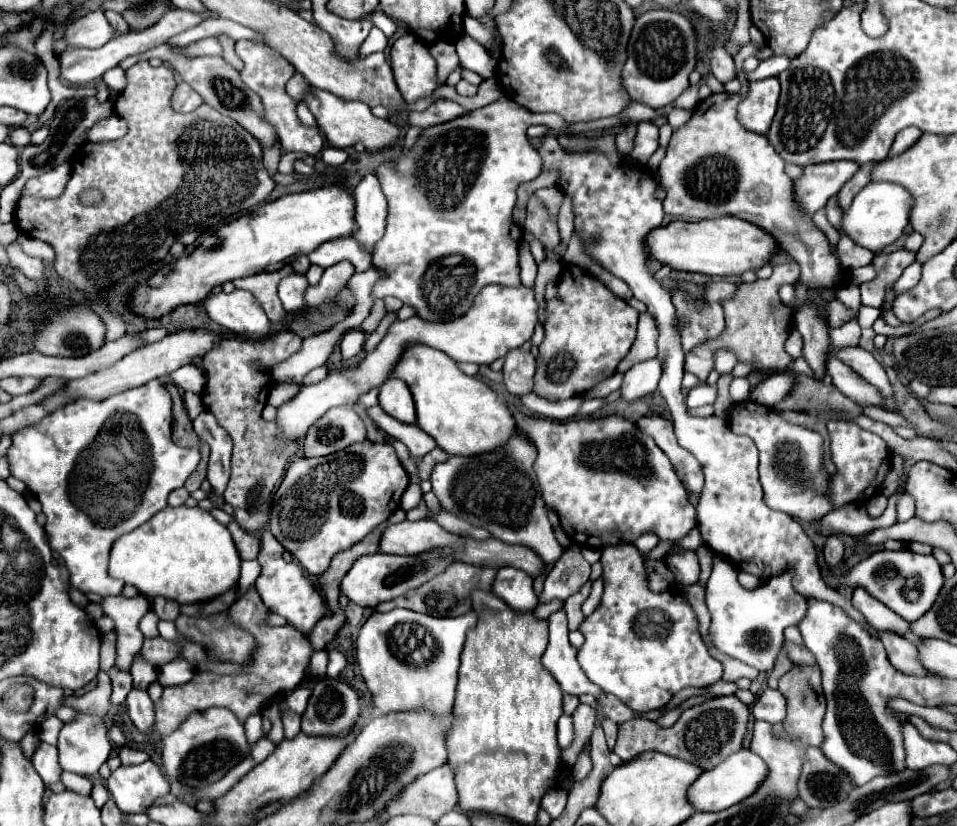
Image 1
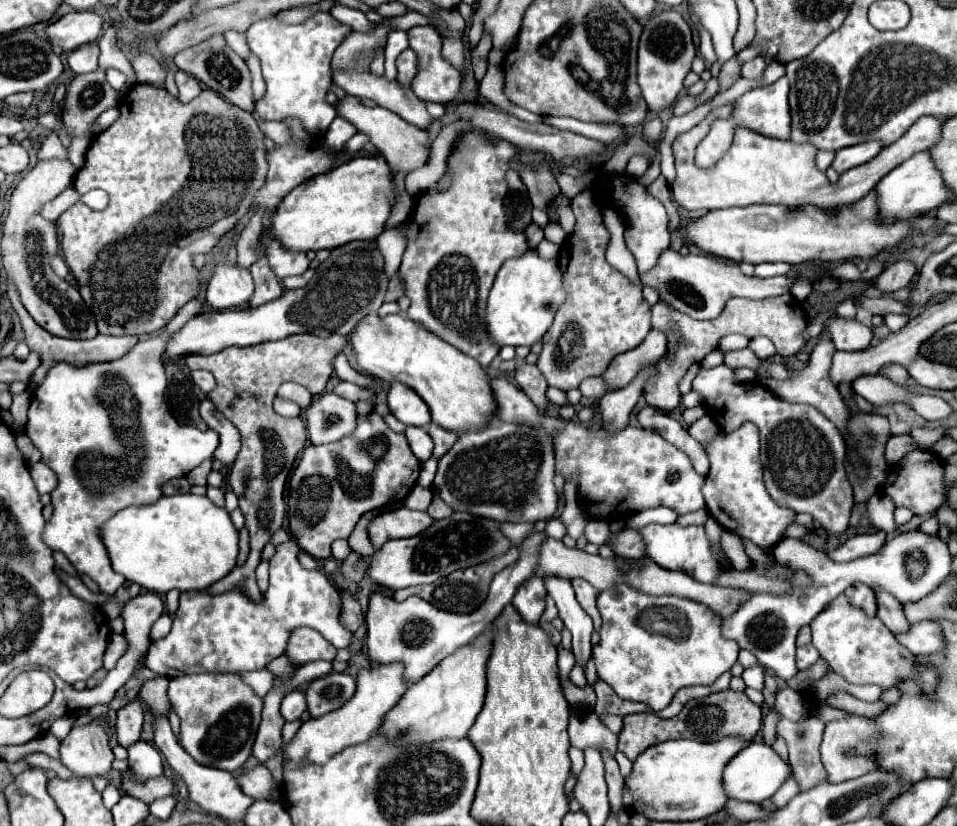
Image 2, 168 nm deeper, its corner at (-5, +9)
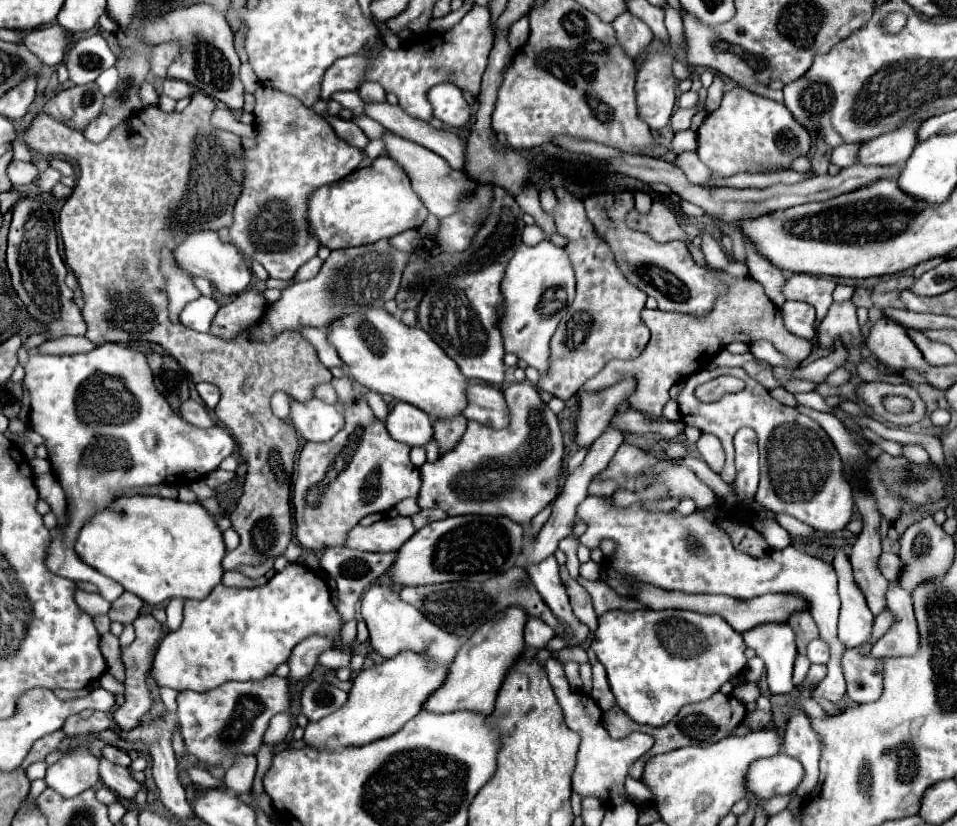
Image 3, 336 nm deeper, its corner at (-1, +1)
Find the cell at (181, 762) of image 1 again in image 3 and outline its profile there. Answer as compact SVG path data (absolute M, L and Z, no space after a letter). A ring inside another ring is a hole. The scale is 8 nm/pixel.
M274 673L260 681L228 681L206 693L182 691L178 695L178 719L186 751L210 765L230 765L236 755L256 753L262 745L268 721L276 711L288 711L290 705L292 683L288 677L278 677Z

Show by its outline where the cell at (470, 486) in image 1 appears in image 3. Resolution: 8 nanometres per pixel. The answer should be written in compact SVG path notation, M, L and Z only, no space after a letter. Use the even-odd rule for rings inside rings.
M512 383L504 389L510 423L504 429L490 429L476 421L468 421L468 429L458 445L434 463L420 467L422 489L418 505L432 509L434 503L448 515L488 513L494 517L510 517L528 523L556 495L562 469L564 445L558 417L540 401L538 389L528 383Z

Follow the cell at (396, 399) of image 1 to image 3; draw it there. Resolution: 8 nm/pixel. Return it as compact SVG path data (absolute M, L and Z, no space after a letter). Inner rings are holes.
M398 403L390 411L386 427L396 441L402 441L408 447L424 447L434 435L430 415L410 403Z

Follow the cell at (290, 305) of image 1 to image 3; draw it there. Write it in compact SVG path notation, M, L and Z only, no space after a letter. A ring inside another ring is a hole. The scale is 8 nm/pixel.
M272 87L256 89L256 107L254 107L254 127L258 131L256 147L244 149L244 181L242 193L234 205L234 223L230 227L230 241L250 259L258 261L272 279L290 281L296 271L318 253L320 241L310 233L308 227L308 201L312 193L328 183L336 183L342 177L358 169L364 153L358 147L342 141L334 129L312 109L302 105L296 97L276 91Z

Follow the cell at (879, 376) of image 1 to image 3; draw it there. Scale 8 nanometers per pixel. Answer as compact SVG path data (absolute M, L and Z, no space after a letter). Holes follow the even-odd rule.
M852 299L844 301L844 303L832 303L828 309L828 315L820 323L818 345L832 347L836 337L840 337L844 345L862 343L858 319L856 319L856 305Z

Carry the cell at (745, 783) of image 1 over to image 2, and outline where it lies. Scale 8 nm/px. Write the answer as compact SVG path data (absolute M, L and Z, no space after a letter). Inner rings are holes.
M752 741L748 747L744 747L726 763L722 773L722 787L728 799L762 803L764 799L770 799L778 791L778 787L786 781L788 773L790 773L790 767L780 759L780 755L772 747Z

